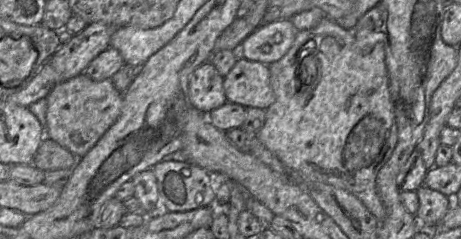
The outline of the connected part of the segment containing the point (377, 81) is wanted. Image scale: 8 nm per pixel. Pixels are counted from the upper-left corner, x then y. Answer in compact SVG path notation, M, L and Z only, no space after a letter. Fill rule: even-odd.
M325 16L314 28L298 31L294 42L287 53L280 60L269 64L268 68L270 72L270 84L275 95L275 101L265 110L265 123L256 134L259 141L268 150L274 153L277 158L288 168L301 173L305 178L310 179L311 181L329 184L352 193L367 207L367 209L379 222L383 221L386 216L386 212L377 191L376 177L379 170L390 158L398 140L395 107L389 92L389 78L385 63L384 43L378 42L375 44L370 53L362 54L356 51L356 43L354 41L352 30L346 30L342 28L335 21ZM309 41L314 41L314 44L311 45L310 54L306 56L306 51L302 51L301 48ZM307 57L312 57L317 65L317 74L315 75L314 79L311 74L309 77L304 79L300 77L300 67L298 67L298 60L302 62L302 73L307 76L306 72L310 71L310 68L308 68L308 70L306 69L306 67L308 67Z

